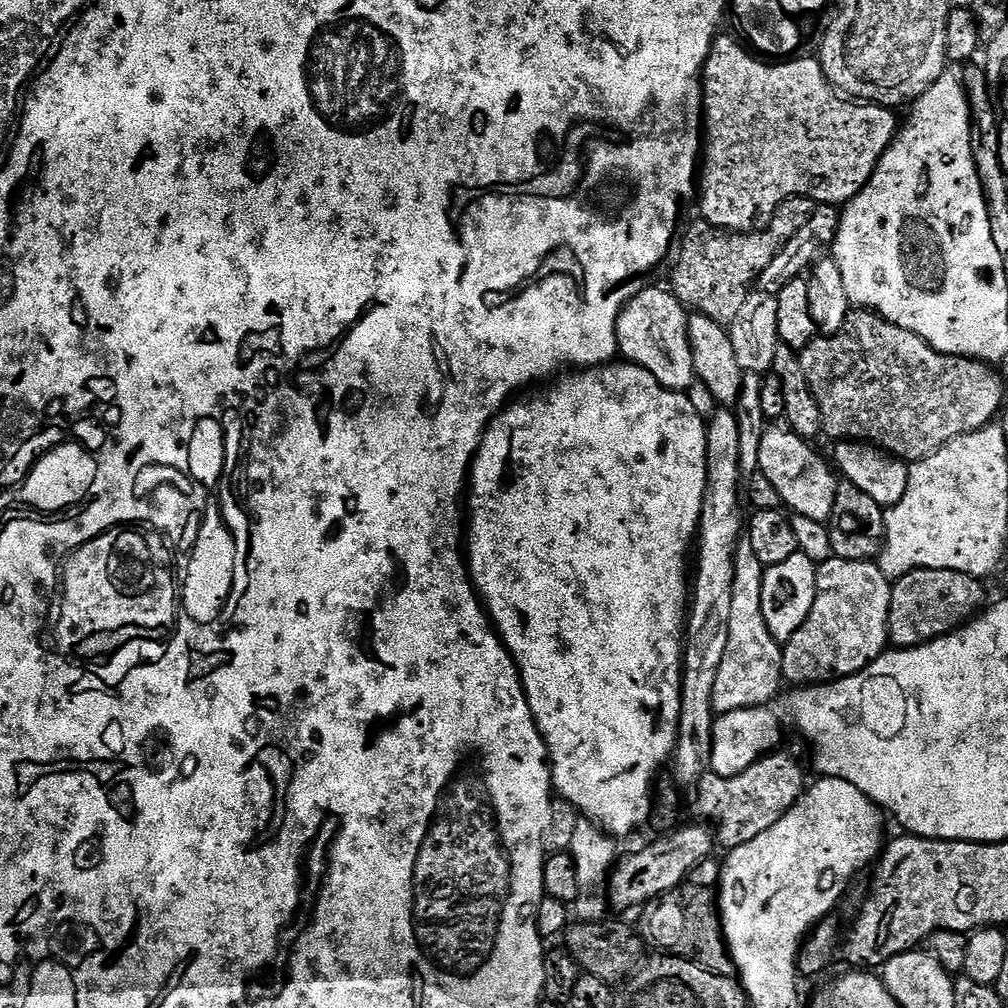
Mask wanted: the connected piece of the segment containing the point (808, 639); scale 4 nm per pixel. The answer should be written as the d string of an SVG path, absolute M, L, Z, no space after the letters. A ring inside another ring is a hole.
M830 559L816 569L816 597L814 606L789 639L783 641L782 670L785 681L792 686L827 684L839 680L841 676L854 676L866 666L870 666L889 647L888 619L893 581L882 574L879 563L870 560Z

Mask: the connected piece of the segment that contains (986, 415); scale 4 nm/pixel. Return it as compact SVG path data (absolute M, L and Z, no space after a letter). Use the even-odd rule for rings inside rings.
M856 310L851 313L850 322L842 326L842 330L836 335L817 336L799 353L802 362L802 370L806 375L806 382L810 385L811 393L818 402L819 410L822 411L823 433L827 434L834 442L869 442L881 446L893 456L899 457L905 463L916 463L920 460L933 456L943 445L948 444L954 438L964 436L967 433L978 431L988 426L998 415L1003 407L1004 384L1001 378L995 374L996 370L987 363L972 360L965 356L946 355L925 342L920 335L910 333L900 326L888 324L877 316L876 313L867 310Z

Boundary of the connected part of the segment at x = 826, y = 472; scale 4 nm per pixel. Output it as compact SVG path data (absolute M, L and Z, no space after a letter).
M787 426L769 427L762 438L759 471L770 478L770 483L774 485L774 490L778 490L780 503L785 509L802 518L825 523L832 517L834 510L838 476L833 465L829 461L828 465L812 447L809 441L803 440Z

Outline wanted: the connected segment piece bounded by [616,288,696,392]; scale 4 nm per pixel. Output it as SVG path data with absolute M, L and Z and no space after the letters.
M648 288L645 292L637 291L620 312L616 327L616 347L627 363L650 370L650 374L654 374L654 378L658 378L662 386L675 392L684 392L696 380L694 354L688 350L684 352L684 356L664 356L664 335L668 332L664 319L667 316L662 289Z

